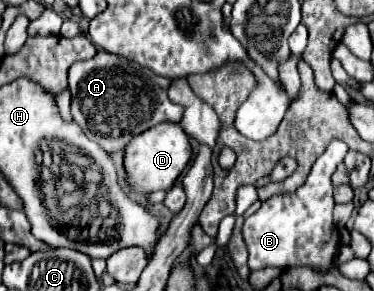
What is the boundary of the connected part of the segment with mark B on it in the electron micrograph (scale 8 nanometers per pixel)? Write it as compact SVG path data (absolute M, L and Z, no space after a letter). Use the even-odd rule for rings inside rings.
M333 140L327 146L327 150L315 160L307 182L297 192L283 194L283 196L273 196L269 200L265 200L253 216L245 218L241 234L243 234L243 240L245 240L247 250L249 250L249 268L251 270L259 270L259 268L265 268L265 266L279 266L279 268L287 270L287 268L293 268L293 266L307 266L307 264L311 264L313 268L327 268L327 264L333 264L333 258L339 250L341 240L339 240L339 232L333 224L333 206L335 206L335 202L333 202L331 176L337 170L337 166L343 162L347 150L349 150L347 144L343 144L341 140Z

